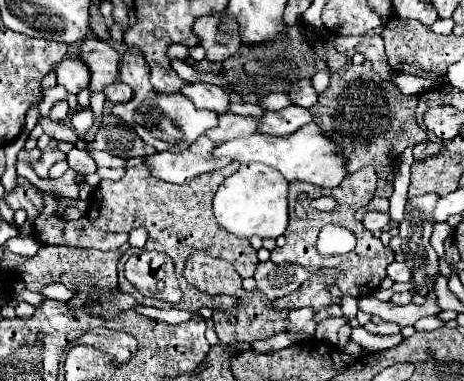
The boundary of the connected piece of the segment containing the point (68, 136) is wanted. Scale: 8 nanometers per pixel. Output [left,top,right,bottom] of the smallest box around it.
[39,116,79,144]

